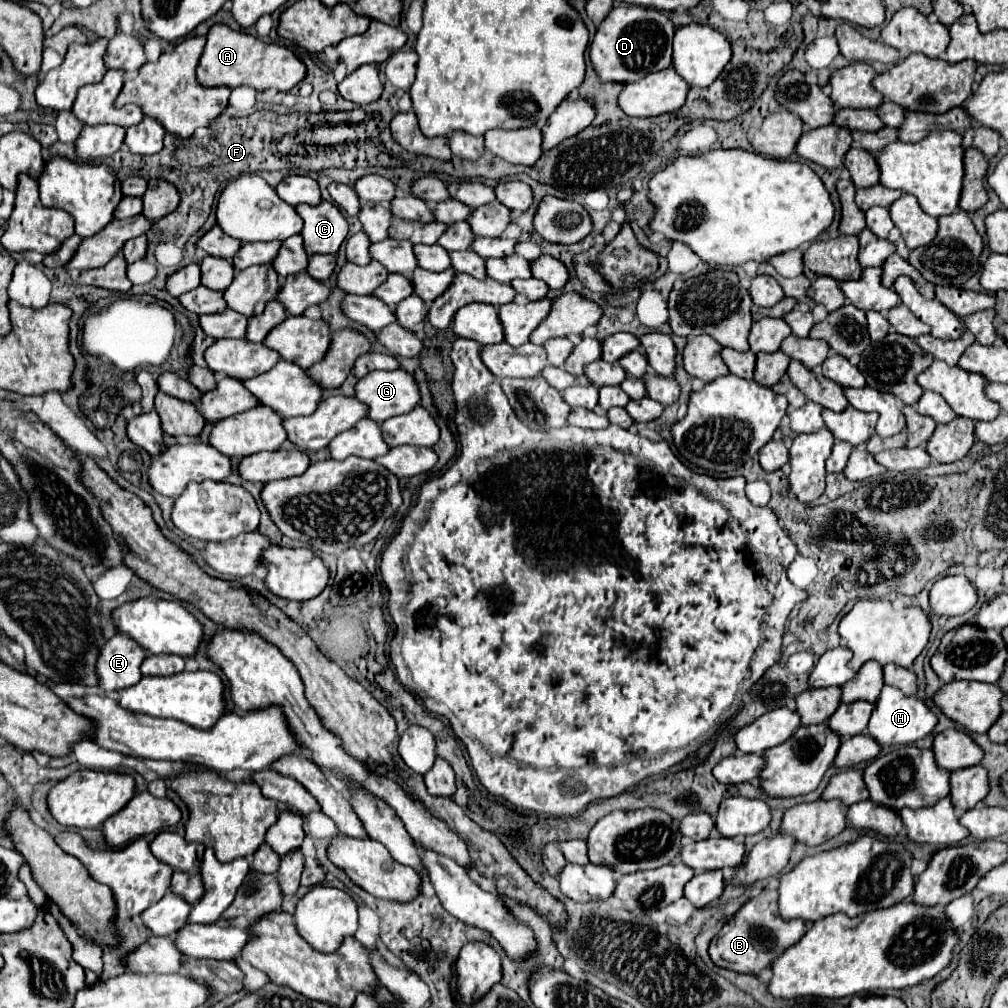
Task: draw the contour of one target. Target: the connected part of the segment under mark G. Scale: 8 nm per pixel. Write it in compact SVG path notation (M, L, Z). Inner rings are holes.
M374 370L358 380L356 398L366 402L368 416L384 422L398 414L408 414L420 404L420 388L414 374L398 370Z

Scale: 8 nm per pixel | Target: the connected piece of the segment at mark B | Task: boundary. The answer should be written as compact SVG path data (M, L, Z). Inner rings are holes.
M762 890L756 898L750 898L734 916L728 920L720 934L710 942L710 958L716 966L728 968L742 974L758 974L762 968L768 968L772 964L772 958L776 954L784 952L788 946L796 944L804 932L804 922L780 922L778 914L778 892L776 890Z

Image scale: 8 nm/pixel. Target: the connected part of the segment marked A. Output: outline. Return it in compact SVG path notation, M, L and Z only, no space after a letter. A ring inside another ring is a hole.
M214 24L206 34L206 48L200 58L196 78L202 86L252 86L254 90L278 88L288 92L306 74L306 66L284 46L266 44L256 36L234 32L226 24Z

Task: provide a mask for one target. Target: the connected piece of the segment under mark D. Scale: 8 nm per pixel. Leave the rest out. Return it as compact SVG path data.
M618 6L600 24L590 44L590 60L598 78L604 82L636 82L650 72L670 66L672 36L674 24L662 12L640 6Z

